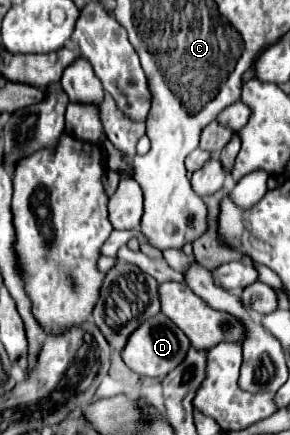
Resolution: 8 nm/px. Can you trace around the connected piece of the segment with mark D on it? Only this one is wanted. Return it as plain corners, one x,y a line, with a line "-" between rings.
159,312
151,320
143,322
135,330
135,334
131,334
121,356
133,372
141,376
149,376
149,378
165,378
171,370
175,370
175,366
183,362
189,348
191,348
191,342
187,340
187,336
165,314

